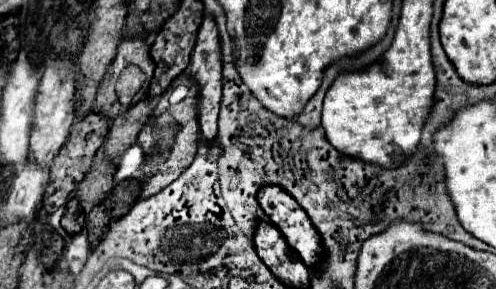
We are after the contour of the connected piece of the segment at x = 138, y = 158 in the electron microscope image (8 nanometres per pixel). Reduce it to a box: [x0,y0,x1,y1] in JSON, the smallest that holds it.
[114,144,144,182]

